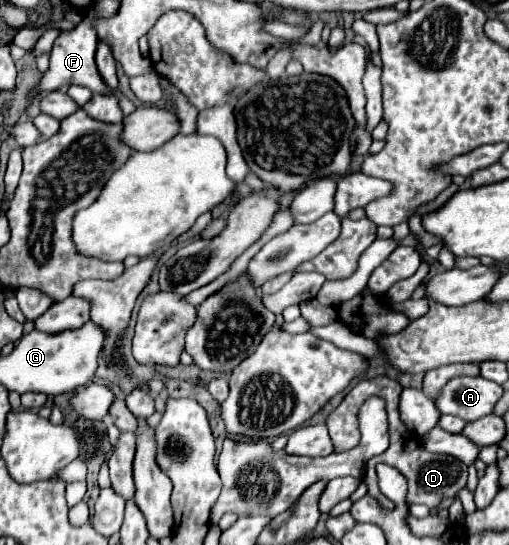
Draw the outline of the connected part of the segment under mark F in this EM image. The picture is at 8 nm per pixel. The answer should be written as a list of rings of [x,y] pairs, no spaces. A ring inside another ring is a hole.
[[[85,18],[75,30],[71,32],[61,32],[59,38],[53,44],[53,50],[49,54],[51,58],[51,66],[47,70],[47,74],[41,78],[39,86],[37,86],[37,94],[41,92],[51,92],[57,90],[63,84],[77,84],[77,86],[85,86],[91,92],[107,92],[107,86],[99,80],[99,72],[97,72],[97,64],[95,64],[95,50],[97,50],[97,34],[89,24],[89,18]]]

